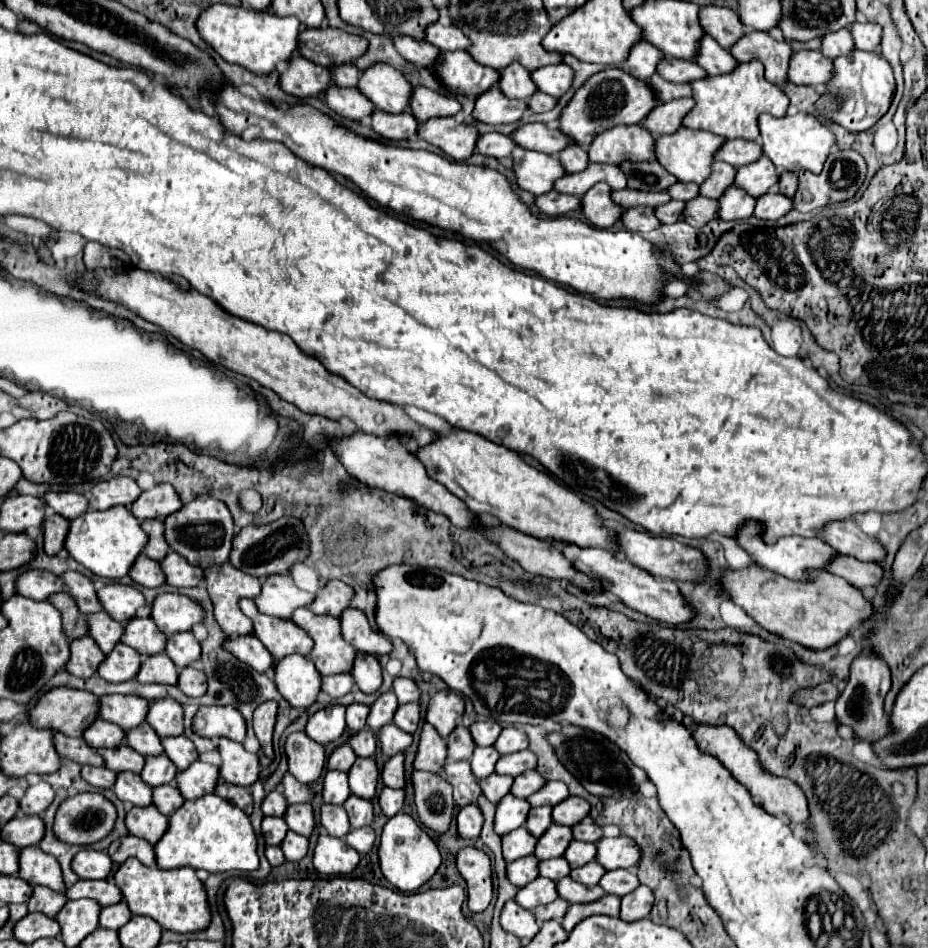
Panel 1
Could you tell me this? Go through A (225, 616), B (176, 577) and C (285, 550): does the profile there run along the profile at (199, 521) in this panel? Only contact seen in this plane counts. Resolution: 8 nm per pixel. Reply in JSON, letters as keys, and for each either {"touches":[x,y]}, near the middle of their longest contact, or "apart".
{"A":{"touches":[216,565]},"B":{"touches":[187,559]},"C":{"touches":[232,546]}}

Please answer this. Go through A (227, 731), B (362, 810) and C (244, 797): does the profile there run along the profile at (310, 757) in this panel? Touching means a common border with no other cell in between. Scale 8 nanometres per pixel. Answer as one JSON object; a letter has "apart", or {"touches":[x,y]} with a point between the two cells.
{"A":"apart","B":"apart","C":"apart"}

